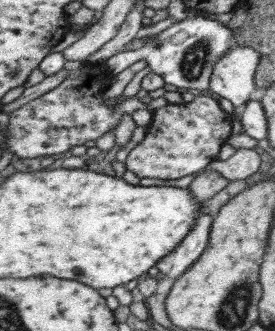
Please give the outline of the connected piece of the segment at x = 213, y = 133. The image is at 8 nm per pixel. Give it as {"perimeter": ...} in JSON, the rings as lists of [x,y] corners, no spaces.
{"perimeter":[[[193,95],[190,102],[167,103],[151,112],[145,137],[127,153],[124,164],[139,179],[177,180],[195,174],[217,159],[220,146],[230,136],[230,128],[230,115],[211,97]]]}

